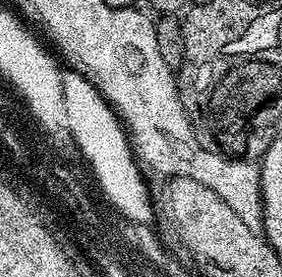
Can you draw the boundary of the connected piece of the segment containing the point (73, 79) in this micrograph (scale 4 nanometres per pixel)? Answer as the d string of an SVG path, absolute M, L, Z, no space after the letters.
M71 69L68 72L68 119L72 119L72 131L76 131L75 140L80 139L77 145L79 154L88 151L83 162L92 166L91 174L94 178L104 179L104 187L108 187L112 199L116 199L116 203L120 203L120 207L124 207L132 219L148 219L148 213L153 210L148 184L140 174L120 119L112 104L102 98L95 85Z

